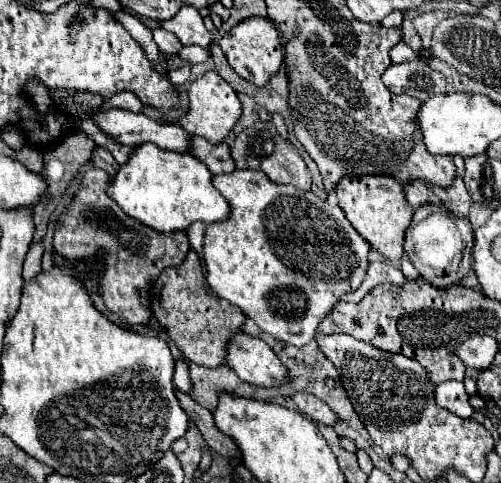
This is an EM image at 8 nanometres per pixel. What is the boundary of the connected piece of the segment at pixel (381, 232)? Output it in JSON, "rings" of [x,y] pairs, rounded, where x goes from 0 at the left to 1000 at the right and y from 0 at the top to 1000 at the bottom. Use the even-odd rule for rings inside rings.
{"rings":[[[689,364],[665,398],[701,468],[772,538],[796,538],[804,526],[804,484],[824,443],[824,431],[804,410],[804,385],[780,364]]]}

